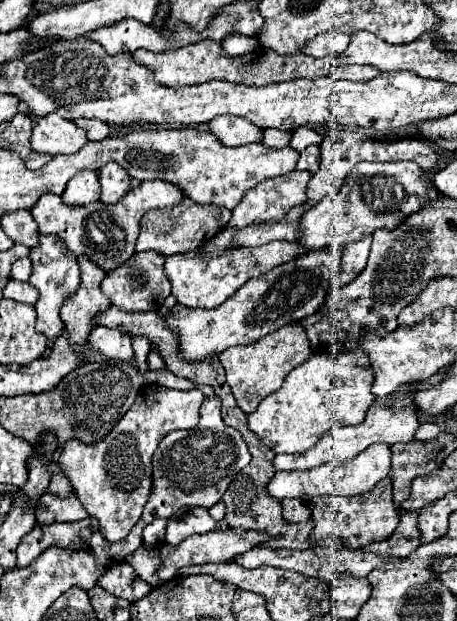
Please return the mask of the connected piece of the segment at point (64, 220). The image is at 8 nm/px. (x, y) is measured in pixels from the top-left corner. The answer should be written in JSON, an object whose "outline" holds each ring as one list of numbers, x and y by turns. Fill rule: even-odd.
{"outline":[[154,179,154,181,140,183,136,189,130,189,114,205,106,205,102,201,96,201,86,207,68,207,62,203,60,195,46,193,38,199,38,205,34,205,34,209,30,213,32,213,34,221,38,223,38,231,42,235,58,233,66,241,68,251,72,255,78,257,84,253,98,267,110,271,110,269,126,263,134,255,134,243,140,233,140,217,152,209,172,207,180,199,182,199,182,191,176,185,172,185,168,181]]}

